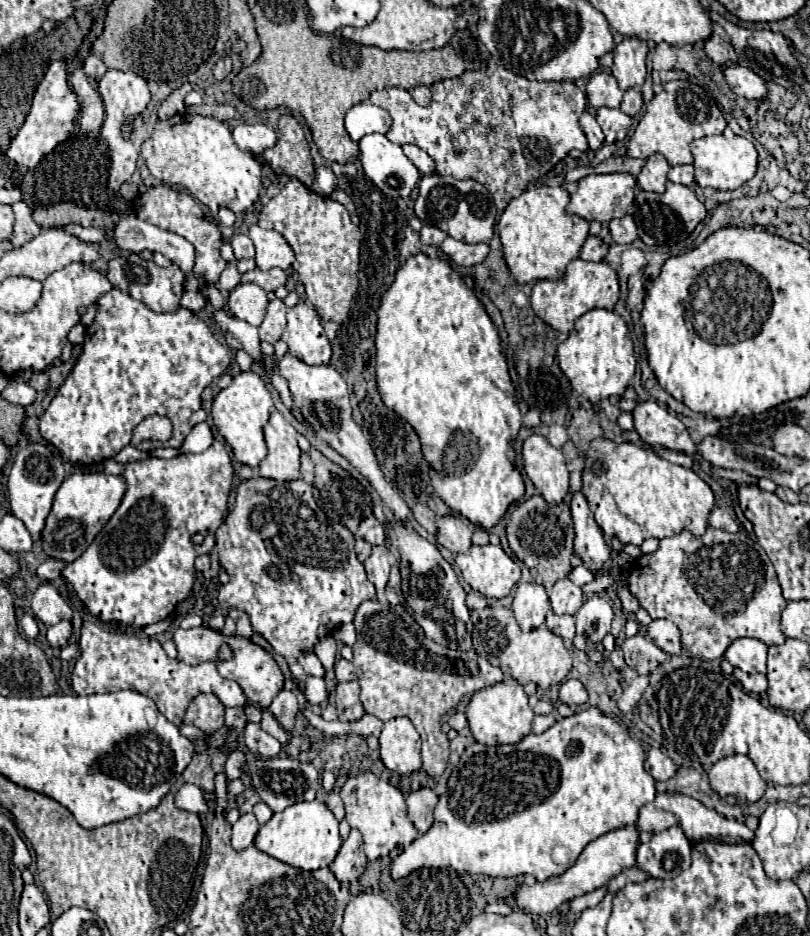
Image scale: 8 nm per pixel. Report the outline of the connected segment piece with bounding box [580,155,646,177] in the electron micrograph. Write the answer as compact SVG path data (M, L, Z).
M610 157L608 161L600 163L598 167L582 167L580 173L590 175L590 173L630 173L630 175L638 175L640 169L644 167L644 159L632 159L632 157Z

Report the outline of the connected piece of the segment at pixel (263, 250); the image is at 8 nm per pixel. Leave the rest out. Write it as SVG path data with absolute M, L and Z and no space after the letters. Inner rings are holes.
M252 225L250 231L248 231L248 237L254 241L256 265L262 271L272 269L272 267L288 269L292 265L294 253L292 253L290 245L286 243L286 239L280 233L262 229L258 225Z

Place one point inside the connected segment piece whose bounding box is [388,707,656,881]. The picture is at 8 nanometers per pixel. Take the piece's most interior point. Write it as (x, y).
(509, 808)

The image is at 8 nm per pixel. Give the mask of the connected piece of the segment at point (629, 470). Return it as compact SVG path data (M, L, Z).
M594 439L590 443L582 471L582 493L586 495L600 529L610 537L618 537L622 543L632 545L642 545L642 541L648 537L672 537L682 529L694 535L704 535L708 527L708 515L714 507L712 489L692 469L674 465L658 457L652 449L644 449L634 443L614 443L610 439Z

